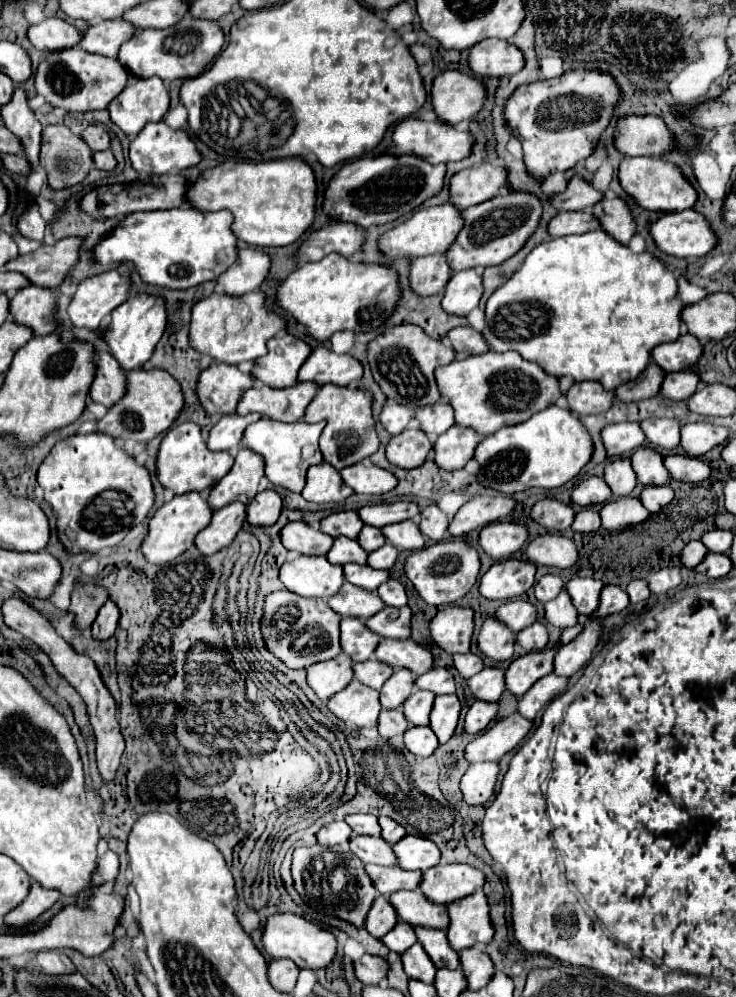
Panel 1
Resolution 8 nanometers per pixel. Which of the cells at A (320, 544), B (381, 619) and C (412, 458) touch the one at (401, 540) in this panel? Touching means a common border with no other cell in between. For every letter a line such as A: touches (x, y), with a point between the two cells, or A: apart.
A: apart
B: apart
C: apart

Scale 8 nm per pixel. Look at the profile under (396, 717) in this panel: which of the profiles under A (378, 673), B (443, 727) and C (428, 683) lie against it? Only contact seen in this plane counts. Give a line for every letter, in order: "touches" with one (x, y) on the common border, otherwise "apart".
A: apart
B: apart
C: apart

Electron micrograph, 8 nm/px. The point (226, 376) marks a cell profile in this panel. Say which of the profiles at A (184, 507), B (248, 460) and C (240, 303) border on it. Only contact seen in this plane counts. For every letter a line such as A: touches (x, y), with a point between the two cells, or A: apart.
A: apart
B: apart
C: touches (224, 361)

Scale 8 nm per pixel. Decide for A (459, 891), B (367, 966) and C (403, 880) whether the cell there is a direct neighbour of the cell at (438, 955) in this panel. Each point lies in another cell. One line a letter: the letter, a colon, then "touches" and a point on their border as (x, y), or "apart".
A: apart
B: apart
C: apart

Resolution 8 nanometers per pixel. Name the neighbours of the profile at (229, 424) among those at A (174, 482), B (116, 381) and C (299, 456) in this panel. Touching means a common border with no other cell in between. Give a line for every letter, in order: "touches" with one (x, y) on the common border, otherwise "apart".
A: touches (211, 448)
B: apart
C: touches (247, 426)

